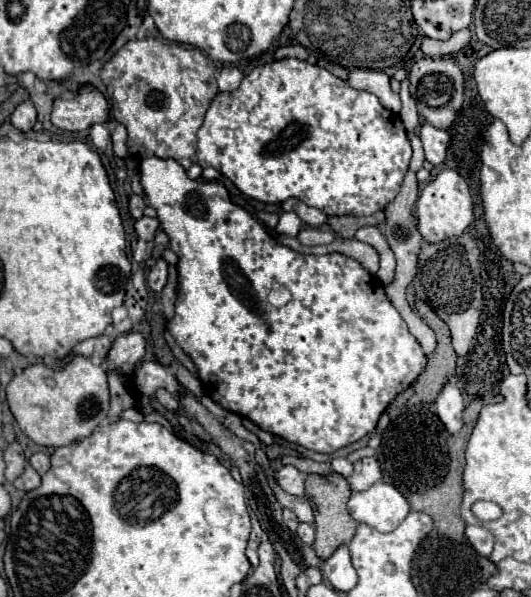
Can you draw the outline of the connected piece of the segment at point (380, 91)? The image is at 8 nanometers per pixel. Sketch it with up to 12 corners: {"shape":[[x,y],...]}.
{"shape":[[351,70],[347,82],[371,92],[391,110],[401,110],[399,94],[381,70]]}

